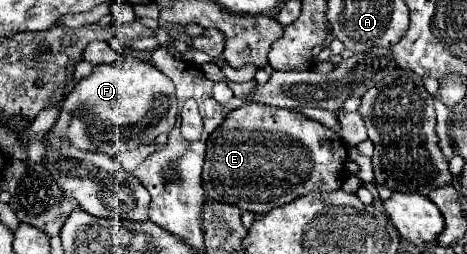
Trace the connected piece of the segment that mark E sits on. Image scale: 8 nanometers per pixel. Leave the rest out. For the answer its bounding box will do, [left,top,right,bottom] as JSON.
[203,104,347,214]

